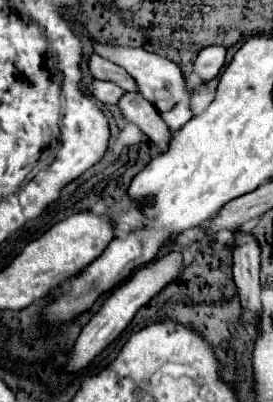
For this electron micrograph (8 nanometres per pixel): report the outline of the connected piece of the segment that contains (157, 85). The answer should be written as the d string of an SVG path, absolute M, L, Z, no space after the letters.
M79 27L79 31L81 31L81 35L91 39L97 55L101 55L101 57L105 57L117 65L123 65L123 69L135 79L137 91L159 111L159 115L165 121L165 125L169 127L169 131L177 131L179 127L183 127L191 119L191 111L189 111L189 95L191 93L189 93L189 89L185 89L183 73L173 61L169 61L157 53L149 53L141 47L121 47L121 45L115 45L109 41L101 43L95 37L91 37L85 27Z

